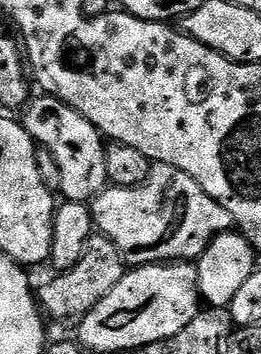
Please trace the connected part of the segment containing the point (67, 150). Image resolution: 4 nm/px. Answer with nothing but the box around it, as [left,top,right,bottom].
[23,97,109,203]

